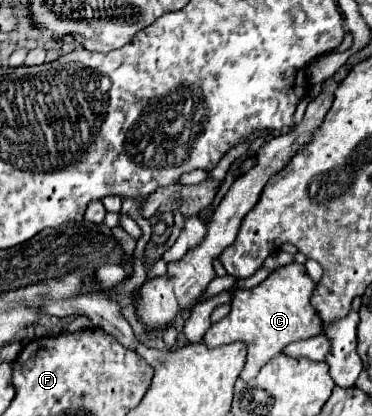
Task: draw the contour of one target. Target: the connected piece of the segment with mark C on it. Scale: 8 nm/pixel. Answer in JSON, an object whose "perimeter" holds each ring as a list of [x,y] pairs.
{"perimeter":[[[288,264],[276,268],[256,288],[236,290],[232,294],[230,314],[224,316],[220,322],[212,324],[212,328],[204,334],[204,344],[216,348],[230,342],[244,342],[248,348],[248,360],[244,370],[240,372],[240,378],[252,380],[260,372],[260,368],[268,364],[274,356],[282,354],[288,344],[302,338],[312,338],[322,330],[322,322],[310,306],[310,294],[314,286],[316,284],[308,278],[302,264]]]}

